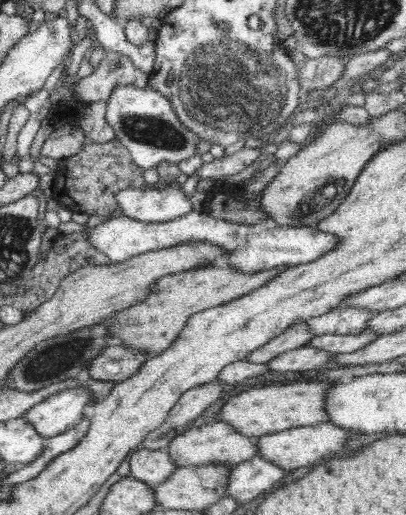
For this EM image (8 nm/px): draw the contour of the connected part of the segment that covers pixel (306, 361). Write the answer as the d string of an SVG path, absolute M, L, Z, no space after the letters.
M303 346L289 350L268 364L269 370L279 373L295 372L301 375L315 372L320 366L325 366L334 360L334 354L313 346Z

